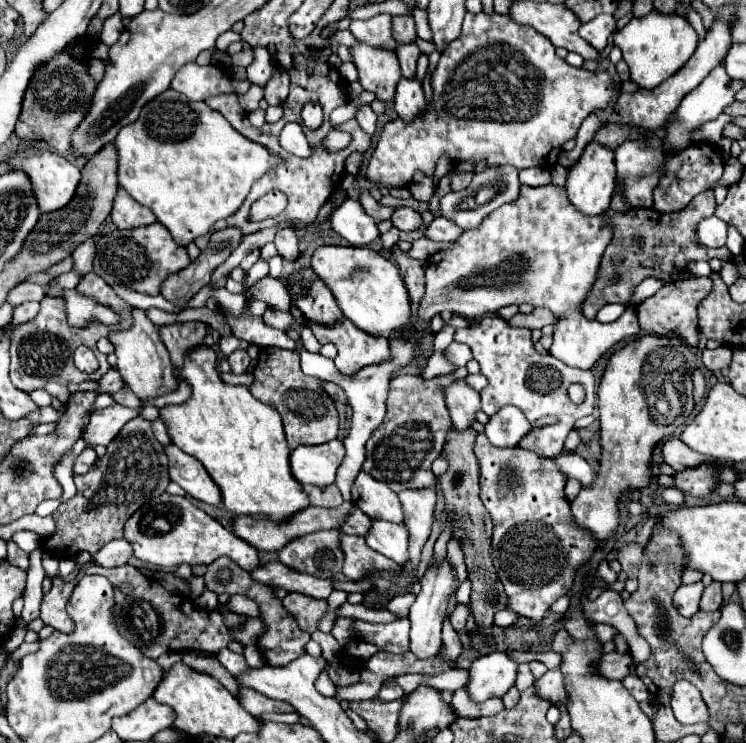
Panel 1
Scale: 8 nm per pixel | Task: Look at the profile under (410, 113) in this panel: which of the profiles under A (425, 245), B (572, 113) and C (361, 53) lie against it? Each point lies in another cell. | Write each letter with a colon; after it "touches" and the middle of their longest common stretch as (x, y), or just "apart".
A: apart
B: touches (415, 118)
C: touches (395, 88)

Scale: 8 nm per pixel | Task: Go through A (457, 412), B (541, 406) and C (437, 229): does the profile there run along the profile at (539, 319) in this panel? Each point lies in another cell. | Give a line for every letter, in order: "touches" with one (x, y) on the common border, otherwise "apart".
A: apart
B: touches (518, 326)
C: apart

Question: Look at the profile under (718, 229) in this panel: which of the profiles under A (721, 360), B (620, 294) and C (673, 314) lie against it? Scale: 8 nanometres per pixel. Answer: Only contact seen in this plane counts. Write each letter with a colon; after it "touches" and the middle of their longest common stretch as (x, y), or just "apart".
A: apart
B: touches (698, 241)
C: apart

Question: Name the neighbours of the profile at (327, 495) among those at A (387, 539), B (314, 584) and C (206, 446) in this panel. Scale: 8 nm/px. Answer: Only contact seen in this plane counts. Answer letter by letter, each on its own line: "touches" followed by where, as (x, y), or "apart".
A: apart
B: apart
C: touches (307, 495)

